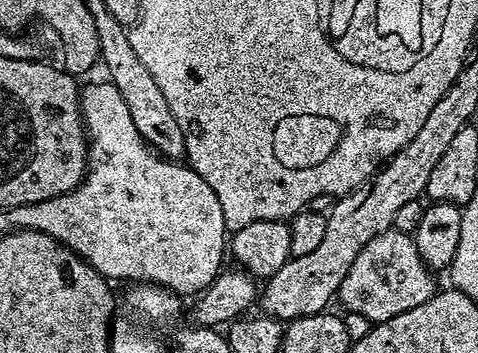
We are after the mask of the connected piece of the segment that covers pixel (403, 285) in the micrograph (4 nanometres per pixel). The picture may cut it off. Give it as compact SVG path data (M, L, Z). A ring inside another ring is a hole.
M394 229L383 231L373 237L373 241L369 241L369 245L361 249L361 253L357 253L357 261L353 261L349 273L345 273L345 281L341 281L337 303L343 306L344 312L352 311L361 313L361 317L369 317L372 325L384 323L397 317L397 313L409 313L409 309L417 309L417 305L425 305L425 301L432 299L437 290L434 278L436 276L431 268L421 261L421 253L417 253L415 240L408 232Z

